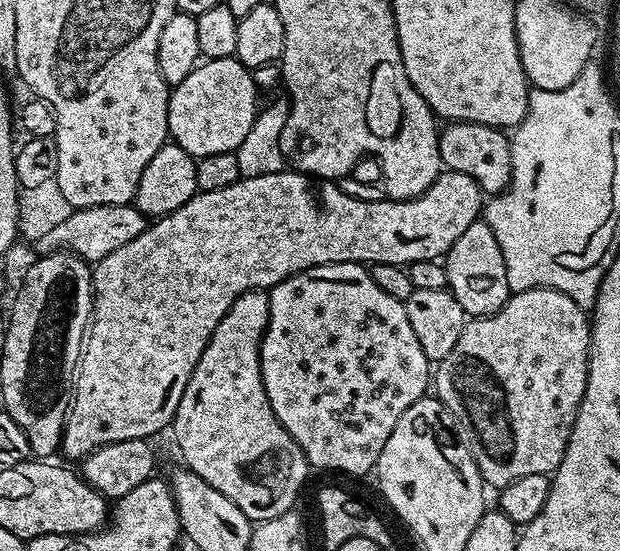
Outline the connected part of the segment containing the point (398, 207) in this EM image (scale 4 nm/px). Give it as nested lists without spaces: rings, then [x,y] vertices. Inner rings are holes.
[[[283,168],[276,174],[269,174],[268,176],[252,176],[251,178],[241,177],[238,181],[230,184],[220,191],[204,191],[196,193],[192,196],[192,200],[188,200],[188,204],[184,204],[180,208],[176,208],[176,212],[166,214],[163,218],[151,221],[144,232],[140,232],[140,236],[136,236],[136,240],[128,240],[128,244],[124,244],[124,248],[116,248],[116,252],[108,252],[108,256],[104,256],[99,262],[93,263],[92,273],[94,275],[94,308],[88,333],[84,339],[82,348],[82,356],[78,360],[78,369],[74,379],[74,389],[72,391],[72,401],[70,404],[70,412],[66,416],[66,427],[62,429],[62,444],[60,447],[61,453],[64,455],[71,454],[72,457],[78,458],[77,460],[85,459],[86,455],[92,453],[94,450],[99,450],[101,446],[107,446],[113,442],[123,442],[124,440],[136,440],[137,438],[145,438],[147,440],[153,439],[153,434],[158,434],[162,429],[169,427],[174,421],[174,413],[180,404],[180,396],[184,396],[184,388],[188,384],[188,380],[192,376],[192,372],[196,368],[196,364],[200,360],[200,356],[204,352],[204,348],[210,342],[212,332],[216,332],[216,324],[220,324],[220,320],[228,312],[228,308],[232,308],[234,301],[240,297],[244,292],[249,290],[264,290],[269,291],[271,286],[280,284],[285,278],[291,278],[294,274],[304,272],[308,268],[316,268],[324,264],[340,264],[341,262],[361,262],[363,264],[396,264],[397,266],[406,268],[409,267],[411,262],[432,262],[441,259],[452,248],[452,244],[456,244],[456,240],[460,240],[460,235],[468,228],[468,224],[479,219],[479,216],[484,210],[484,195],[482,189],[476,184],[476,180],[472,180],[472,176],[464,176],[455,170],[446,170],[438,175],[438,179],[426,189],[421,196],[413,200],[385,200],[386,202],[369,202],[366,198],[357,198],[354,194],[349,194],[346,190],[341,190],[339,183],[334,180],[323,180],[320,178],[311,178],[308,174],[299,174],[290,168]]]

